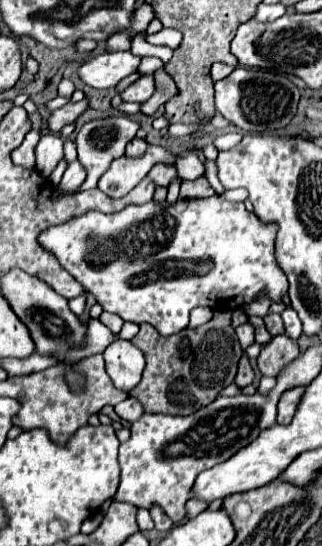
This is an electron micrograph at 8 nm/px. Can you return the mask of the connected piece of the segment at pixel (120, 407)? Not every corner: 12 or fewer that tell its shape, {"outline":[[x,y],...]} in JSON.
{"outline":[[135,397],[115,405],[121,419],[135,421],[143,413]]}

